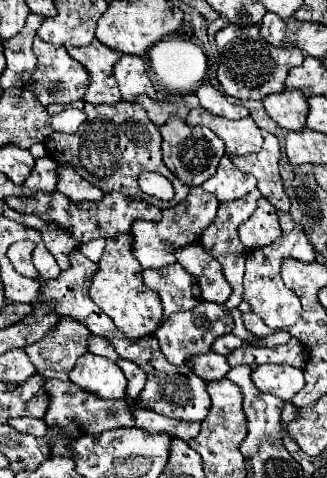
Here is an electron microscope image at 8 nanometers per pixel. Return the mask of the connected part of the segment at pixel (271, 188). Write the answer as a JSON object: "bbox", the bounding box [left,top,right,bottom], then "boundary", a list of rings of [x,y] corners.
{"bbox":[231,130,289,210],"boundary":[[[263,130],[263,148],[259,152],[247,156],[231,156],[231,160],[239,170],[257,178],[257,188],[263,198],[267,198],[277,210],[289,210],[289,196],[283,190],[283,180],[277,166],[279,154],[279,140],[271,132]]]}

